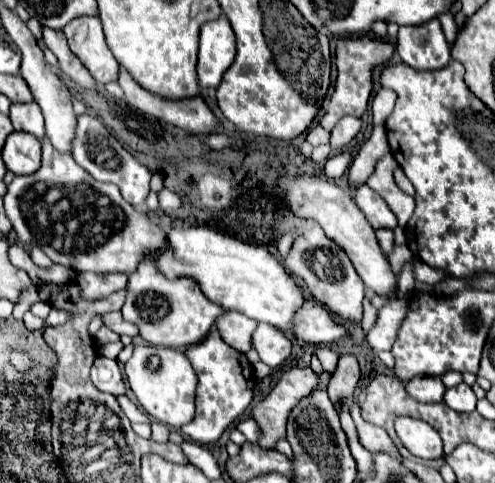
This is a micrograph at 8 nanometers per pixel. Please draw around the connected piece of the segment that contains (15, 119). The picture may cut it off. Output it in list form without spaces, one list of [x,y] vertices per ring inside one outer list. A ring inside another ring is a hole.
[[[36,102],[30,104],[12,104],[10,106],[10,120],[14,130],[24,130],[34,134],[36,138],[44,138],[44,118]]]

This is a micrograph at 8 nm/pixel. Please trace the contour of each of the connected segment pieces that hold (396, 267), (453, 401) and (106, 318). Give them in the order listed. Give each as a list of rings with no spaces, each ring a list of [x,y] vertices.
[[[402,244],[402,246],[394,246],[394,252],[388,254],[388,262],[390,262],[392,272],[394,272],[396,278],[400,276],[402,268],[412,260],[412,256],[414,256],[414,254],[410,252],[410,248],[408,248],[406,244]]]
[[[464,382],[454,386],[454,388],[448,388],[446,394],[444,394],[444,402],[456,412],[472,412],[472,410],[476,410],[476,394]]]
[[[108,312],[108,314],[102,314],[100,316],[102,318],[102,322],[104,322],[104,326],[108,326],[110,330],[114,330],[116,334],[126,334],[126,336],[138,336],[138,328],[134,326],[134,324],[130,324],[130,322],[126,322],[124,318],[122,318],[122,314],[120,312]]]

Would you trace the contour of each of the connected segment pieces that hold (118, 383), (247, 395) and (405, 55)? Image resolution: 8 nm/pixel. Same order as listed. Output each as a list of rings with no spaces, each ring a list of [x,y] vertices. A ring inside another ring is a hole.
[[[104,356],[96,358],[96,362],[92,366],[92,382],[94,382],[94,386],[98,386],[98,390],[114,394],[114,396],[126,392],[118,362],[116,360],[108,360]]]
[[[216,328],[210,330],[208,338],[204,338],[198,346],[190,346],[186,352],[186,358],[192,362],[192,368],[198,376],[198,388],[196,388],[196,416],[194,422],[182,426],[182,434],[188,434],[188,438],[196,444],[208,446],[220,436],[244,414],[244,410],[252,402],[252,388],[254,388],[254,368],[246,360],[244,354],[228,346],[220,332]]]
[[[434,18],[420,26],[402,26],[398,32],[400,58],[416,70],[438,70],[450,62],[450,44]]]

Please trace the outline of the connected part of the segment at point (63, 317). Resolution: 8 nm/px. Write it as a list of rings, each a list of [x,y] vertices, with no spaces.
[[[52,308],[50,316],[46,318],[46,324],[48,326],[56,326],[56,324],[64,324],[66,320],[70,320],[70,312],[64,312],[64,310],[58,310],[58,308]]]

